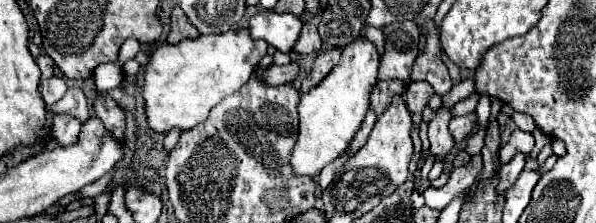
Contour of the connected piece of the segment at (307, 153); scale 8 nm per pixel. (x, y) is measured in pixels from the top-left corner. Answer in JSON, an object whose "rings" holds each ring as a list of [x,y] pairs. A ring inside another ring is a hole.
{"rings":[[[353,40],[345,46],[337,68],[323,78],[311,92],[301,94],[299,102],[299,136],[291,152],[291,166],[295,176],[317,176],[323,166],[345,152],[355,138],[365,112],[369,108],[369,94],[377,82],[379,54],[369,40]]]}

